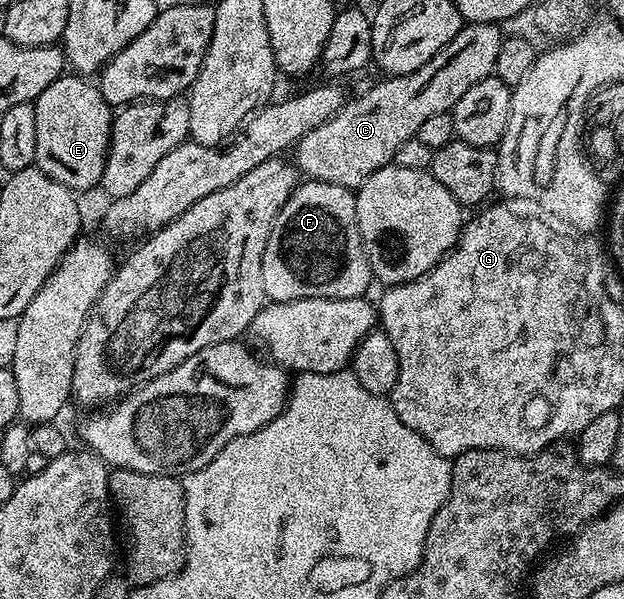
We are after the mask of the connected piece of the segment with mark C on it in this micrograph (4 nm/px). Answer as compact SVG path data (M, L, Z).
M465 23L460 33L447 46L439 49L439 53L435 53L435 57L431 57L427 65L406 75L382 78L382 83L375 84L370 91L363 92L358 99L350 98L345 106L337 110L335 117L323 121L319 129L311 129L307 137L299 140L295 148L297 154L295 166L298 172L310 180L318 179L324 183L350 189L360 187L367 181L367 177L392 164L399 145L403 145L403 141L414 138L419 125L423 125L423 121L427 121L431 113L452 112L455 101L459 101L459 97L463 97L463 93L467 93L471 85L476 85L496 72L502 38L502 28L498 24Z

